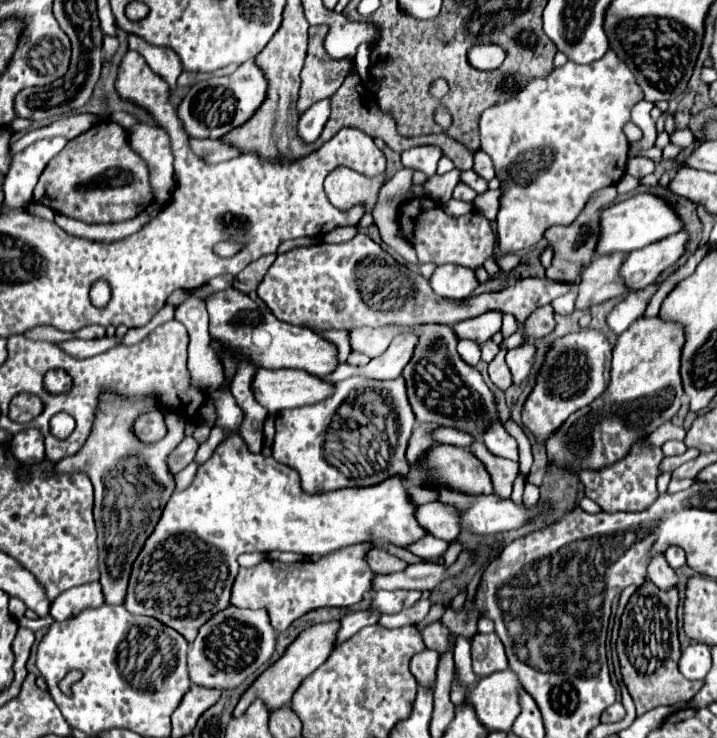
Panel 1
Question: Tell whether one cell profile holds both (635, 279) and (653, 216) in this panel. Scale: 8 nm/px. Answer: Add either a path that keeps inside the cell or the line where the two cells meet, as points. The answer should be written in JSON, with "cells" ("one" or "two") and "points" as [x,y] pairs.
{"cells":"two","points":[[627,255],[634,250],[645,248],[654,242],[658,242],[658,240],[662,240],[662,238],[667,238],[684,229]]}

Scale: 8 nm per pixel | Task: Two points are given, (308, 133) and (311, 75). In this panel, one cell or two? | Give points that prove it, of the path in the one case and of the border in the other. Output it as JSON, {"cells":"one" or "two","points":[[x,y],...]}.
{"cells":"two","points":[[301,115],[312,104],[326,98],[331,99]]}

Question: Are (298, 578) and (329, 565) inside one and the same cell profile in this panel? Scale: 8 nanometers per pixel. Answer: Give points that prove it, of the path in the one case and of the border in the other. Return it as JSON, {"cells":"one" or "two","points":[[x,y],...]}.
{"cells":"one","points":[[314,570]]}

